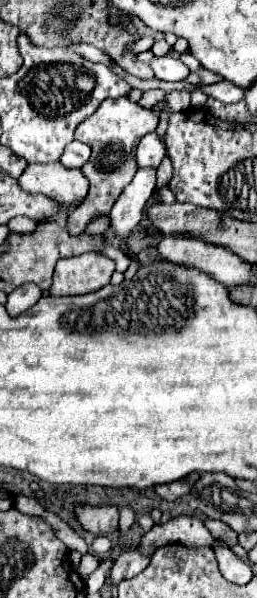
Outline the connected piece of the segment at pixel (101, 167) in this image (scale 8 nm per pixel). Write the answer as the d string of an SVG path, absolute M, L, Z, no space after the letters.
M122 96L122 98L104 100L104 104L100 104L100 108L94 112L94 116L84 120L76 128L76 140L86 142L92 148L92 156L90 156L88 164L82 168L84 176L90 180L90 190L88 190L86 200L80 204L80 208L70 212L70 216L68 216L66 228L70 234L82 234L84 226L94 216L110 212L112 204L116 202L116 196L120 196L122 188L136 174L136 162L132 156L132 150L136 148L136 144L140 142L142 136L156 130L158 122L160 122L160 118L154 110L142 108L140 104L130 102L126 96Z

